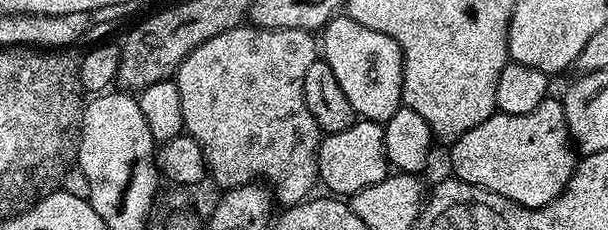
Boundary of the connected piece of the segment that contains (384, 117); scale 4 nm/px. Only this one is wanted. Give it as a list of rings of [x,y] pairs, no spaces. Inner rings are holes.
[[[336,16],[321,31],[321,58],[333,68],[345,100],[353,104],[360,119],[380,124],[388,122],[403,105],[403,53],[385,32],[373,32],[357,20]]]

